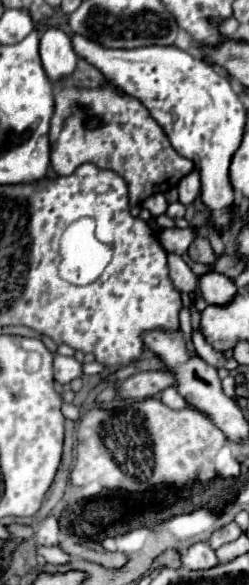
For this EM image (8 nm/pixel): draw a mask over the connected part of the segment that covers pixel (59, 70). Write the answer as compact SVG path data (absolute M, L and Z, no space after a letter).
M50 28L48 32L42 34L40 38L40 58L46 76L58 84L66 80L78 62L78 56L72 48L70 36L62 32L60 28Z

